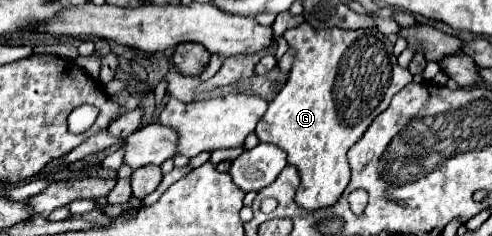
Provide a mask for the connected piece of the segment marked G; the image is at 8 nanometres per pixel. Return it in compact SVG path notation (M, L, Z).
M307 22L283 34L297 52L289 80L257 122L259 142L269 142L287 152L287 164L295 166L301 184L295 202L303 210L333 206L351 180L347 164L349 148L365 134L369 124L405 88L413 76L397 64L393 44L379 30L315 30Z

